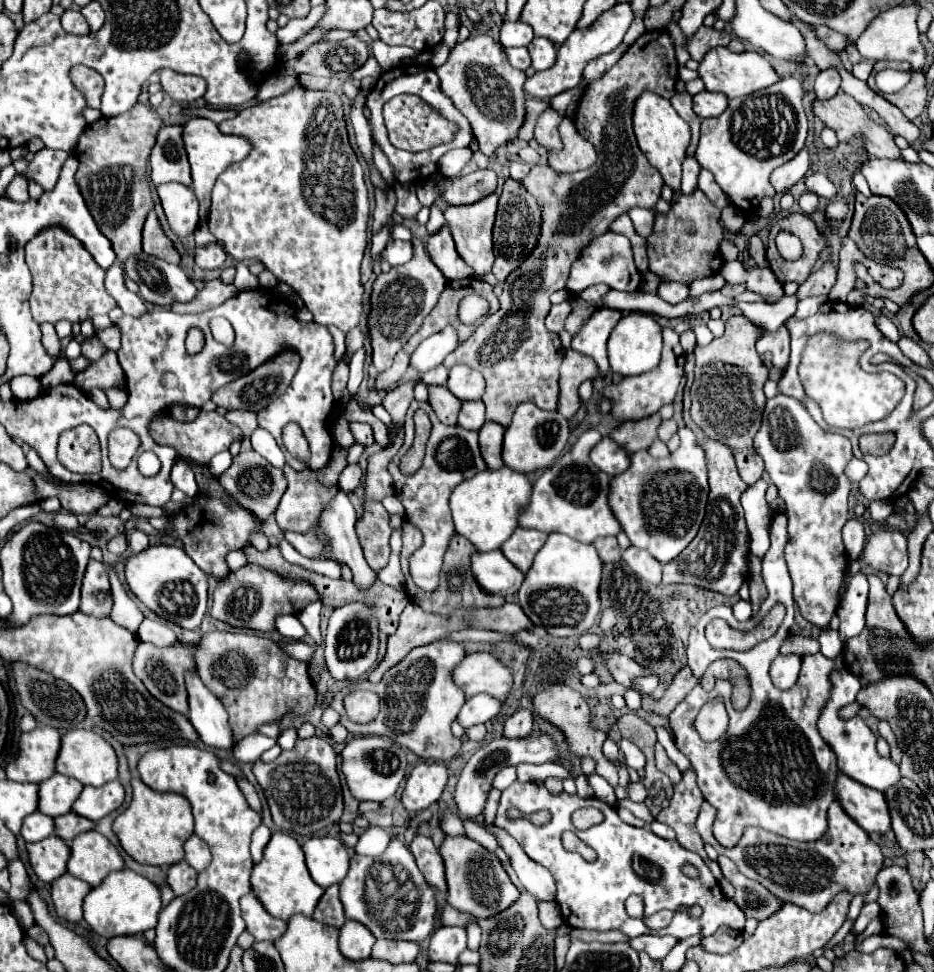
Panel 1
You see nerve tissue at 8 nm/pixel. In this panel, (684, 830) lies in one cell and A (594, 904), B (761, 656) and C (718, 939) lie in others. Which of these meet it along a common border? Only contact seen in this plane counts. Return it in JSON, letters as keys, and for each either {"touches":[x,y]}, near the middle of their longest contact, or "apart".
{"A":{"touches":[700,858]},"B":{"touches":[697,784]},"C":"apart"}

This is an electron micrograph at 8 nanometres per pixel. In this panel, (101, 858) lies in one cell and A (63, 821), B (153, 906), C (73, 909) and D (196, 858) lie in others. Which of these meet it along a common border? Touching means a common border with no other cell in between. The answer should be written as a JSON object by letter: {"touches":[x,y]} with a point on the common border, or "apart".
{"A":{"touches":[80,833]},"B":{"touches":[108,875]},"C":{"touches":[80,878]},"D":"apart"}

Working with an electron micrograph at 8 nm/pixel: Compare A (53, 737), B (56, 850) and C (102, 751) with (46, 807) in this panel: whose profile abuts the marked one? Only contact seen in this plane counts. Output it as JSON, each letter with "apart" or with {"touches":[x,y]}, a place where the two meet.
{"A":{"touches":[46,778]},"B":"apart","C":{"touches":[71,777]}}

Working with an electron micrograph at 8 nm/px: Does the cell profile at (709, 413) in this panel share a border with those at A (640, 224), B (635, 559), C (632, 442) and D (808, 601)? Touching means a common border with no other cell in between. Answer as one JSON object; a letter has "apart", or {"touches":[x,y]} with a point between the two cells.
{"A":"apart","B":"apart","C":"apart","D":{"touches":[756,433]}}

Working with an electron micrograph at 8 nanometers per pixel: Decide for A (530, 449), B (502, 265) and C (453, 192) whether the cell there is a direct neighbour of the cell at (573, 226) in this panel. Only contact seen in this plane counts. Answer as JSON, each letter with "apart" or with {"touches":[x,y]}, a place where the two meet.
{"A":{"touches":[530,402]},"B":{"touches":[539,228]},"C":"apart"}

